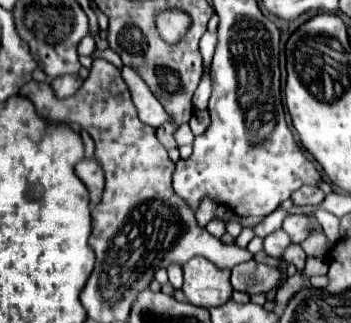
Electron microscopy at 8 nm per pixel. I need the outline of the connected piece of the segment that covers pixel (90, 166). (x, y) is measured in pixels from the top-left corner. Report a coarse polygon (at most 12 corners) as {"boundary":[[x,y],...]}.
{"boundary":[[81,160],[77,176],[87,186],[91,204],[103,194],[105,176],[97,160]]}

